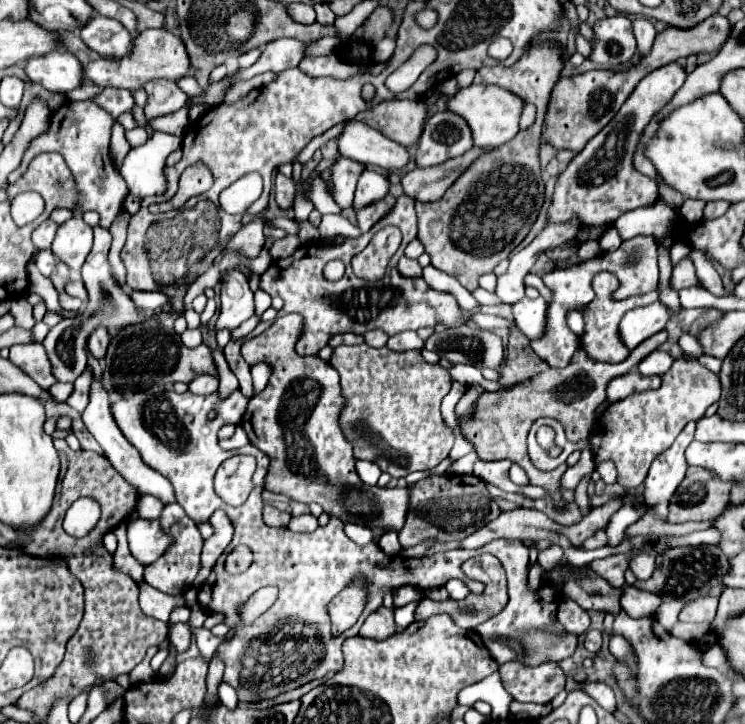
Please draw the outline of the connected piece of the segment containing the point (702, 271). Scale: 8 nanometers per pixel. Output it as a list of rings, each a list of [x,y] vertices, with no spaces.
[[[691,251],[689,257],[691,257],[691,261],[695,263],[695,269],[697,269],[697,275],[699,275],[701,283],[703,283],[713,295],[717,295],[717,297],[727,297],[729,293],[725,291],[723,281],[721,281],[721,277],[719,277],[719,273],[715,271],[713,263],[711,263],[701,251]]]

